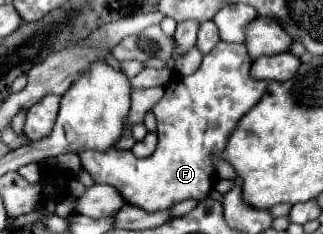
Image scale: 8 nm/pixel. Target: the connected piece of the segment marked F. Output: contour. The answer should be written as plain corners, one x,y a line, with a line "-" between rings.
218,42
218,46
214,46
214,50
210,50
210,54
204,56
200,68
190,76
176,76
166,86
162,100
154,106
152,112
158,120
158,148
152,156
136,158
136,156
132,156
130,150
116,150
116,148
106,150
106,152
84,150
84,152
78,152
82,168
92,176
94,182
114,186
122,194
124,202
138,206
142,210
148,210
148,212
168,210
170,206
184,202
188,198
204,200
208,196
208,192
212,190
212,186
216,184
216,170
210,162
210,154
218,154
218,156
222,154
226,140
234,132
238,120
254,104
258,104
258,100
266,92
268,82
254,80
250,76
250,66
252,66
252,58
244,44

